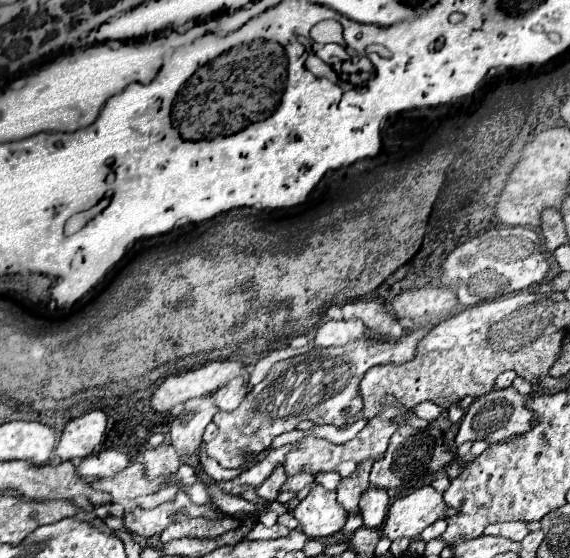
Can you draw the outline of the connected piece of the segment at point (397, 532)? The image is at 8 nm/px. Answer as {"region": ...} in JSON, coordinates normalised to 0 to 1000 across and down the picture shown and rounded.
{"region":[[[744,871],[716,889],[698,892],[684,907],[667,953],[681,968],[730,964],[747,943],[796,921],[800,914],[779,903],[775,885],[768,885],[758,871]]]}

